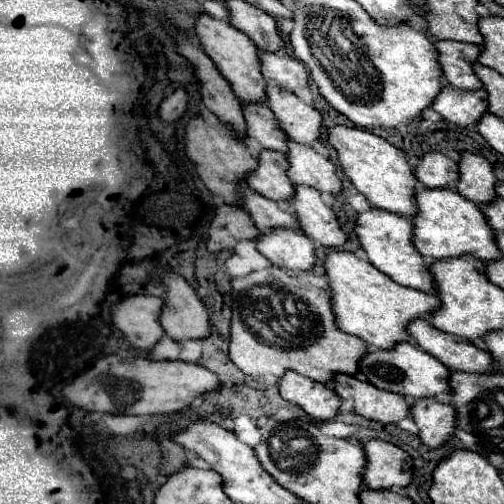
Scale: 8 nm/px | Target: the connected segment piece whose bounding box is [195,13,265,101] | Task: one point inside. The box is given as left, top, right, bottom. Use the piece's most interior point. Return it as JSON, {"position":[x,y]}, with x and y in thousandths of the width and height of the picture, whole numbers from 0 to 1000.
{"position":[466,109]}

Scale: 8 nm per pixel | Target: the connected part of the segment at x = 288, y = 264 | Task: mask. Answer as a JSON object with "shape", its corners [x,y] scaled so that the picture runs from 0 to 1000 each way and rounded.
{"shape":[[[546,450],[506,478],[510,498],[558,534],[613,534],[625,522],[625,482],[597,458]]]}

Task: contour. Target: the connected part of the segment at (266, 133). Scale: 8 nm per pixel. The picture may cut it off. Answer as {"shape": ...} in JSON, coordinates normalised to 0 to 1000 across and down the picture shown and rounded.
{"shape":[[[482,204],[482,232],[490,244],[490,272],[506,276],[518,292],[569,304],[569,268],[546,244],[546,228],[526,204]]]}

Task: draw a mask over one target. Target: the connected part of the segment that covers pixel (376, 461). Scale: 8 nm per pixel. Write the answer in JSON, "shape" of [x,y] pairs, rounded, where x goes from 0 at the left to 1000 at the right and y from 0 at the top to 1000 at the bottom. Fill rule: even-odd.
{"shape":[[[732,871],[716,879],[724,895],[724,931],[716,950],[736,970],[776,970],[776,966],[804,966],[815,954],[815,911],[800,899],[788,883]]]}

